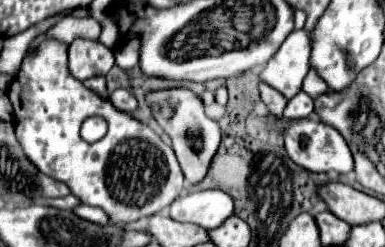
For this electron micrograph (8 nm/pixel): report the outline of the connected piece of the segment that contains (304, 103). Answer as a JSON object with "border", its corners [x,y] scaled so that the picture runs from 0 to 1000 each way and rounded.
{"border":[[[779,372],[769,381],[758,405],[748,405],[748,429],[738,437],[738,462],[732,478],[748,478],[748,486],[779,486],[779,478],[800,478],[816,445],[816,405],[800,397],[800,381]]]}

